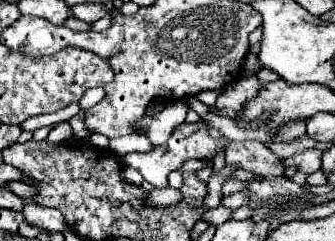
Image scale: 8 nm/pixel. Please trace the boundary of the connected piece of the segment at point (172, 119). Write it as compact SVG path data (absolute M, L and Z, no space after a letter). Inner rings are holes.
M177 101L167 105L163 111L155 115L143 115L133 125L133 131L139 135L145 135L153 145L159 145L171 137L171 131L177 123L181 125L185 121L185 115L187 115L187 103Z

